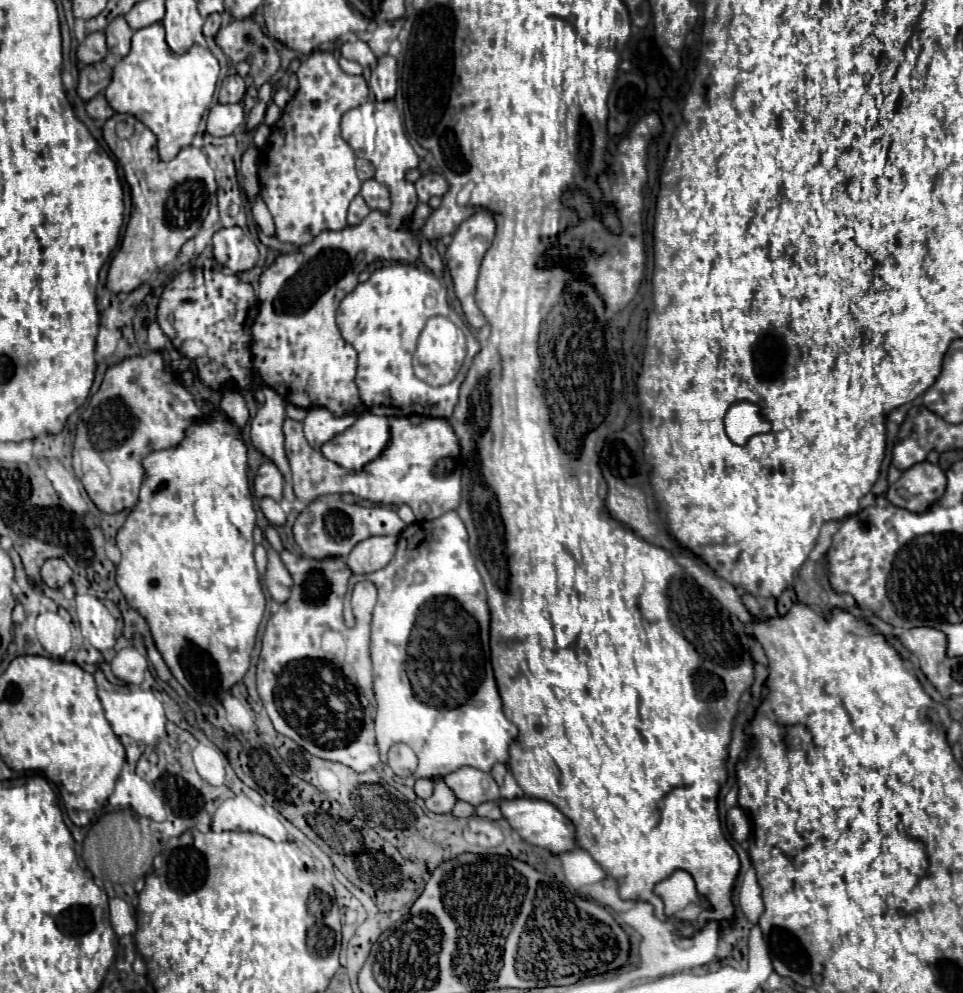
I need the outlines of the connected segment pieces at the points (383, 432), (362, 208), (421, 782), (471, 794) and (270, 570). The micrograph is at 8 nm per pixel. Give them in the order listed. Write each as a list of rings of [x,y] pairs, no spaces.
[[[364,411],[364,417],[360,417],[360,425],[356,425],[356,429],[348,429],[344,437],[328,441],[322,453],[326,459],[348,470],[359,471],[382,455],[390,439],[392,433],[388,417]]]
[[[356,195],[350,203],[350,209],[348,209],[348,225],[358,225],[368,213],[370,213],[368,205],[364,203],[364,199],[360,195]]]
[[[418,779],[418,781],[414,783],[414,793],[416,793],[416,797],[420,797],[420,799],[428,799],[430,793],[432,793],[432,789],[434,789],[434,785],[432,785],[430,779]]]
[[[460,767],[442,777],[442,781],[452,789],[456,799],[470,805],[480,805],[484,801],[498,801],[500,789],[490,773],[472,767]]]
[[[272,547],[268,549],[268,565],[266,565],[264,579],[266,579],[266,587],[272,595],[272,599],[278,603],[284,603],[288,597],[288,589],[292,585],[292,577],[288,573],[288,569],[284,569],[278,551],[274,551]]]

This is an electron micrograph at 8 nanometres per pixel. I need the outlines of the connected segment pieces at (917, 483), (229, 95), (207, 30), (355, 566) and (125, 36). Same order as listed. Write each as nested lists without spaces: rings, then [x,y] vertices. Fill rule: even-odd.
[[[922,461],[904,471],[902,477],[888,487],[886,497],[898,507],[918,513],[924,511],[932,501],[940,499],[940,493],[944,493],[944,485],[944,471],[930,461]]]
[[[228,75],[222,83],[220,83],[220,91],[218,91],[218,101],[220,103],[240,103],[242,97],[246,93],[246,85],[244,79],[240,75]]]
[[[212,13],[212,15],[206,19],[206,23],[204,23],[204,37],[216,37],[220,25],[222,25],[220,13]]]
[[[382,535],[382,537],[368,537],[352,549],[352,553],[346,557],[348,567],[354,573],[374,573],[378,569],[384,569],[396,551],[396,537]]]
[[[124,17],[112,19],[104,33],[106,33],[106,43],[108,43],[108,53],[120,55],[120,57],[128,55],[130,39],[132,39],[132,29],[124,21]]]

